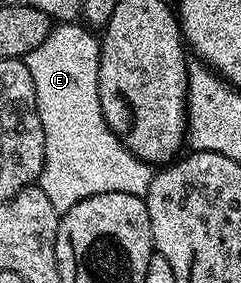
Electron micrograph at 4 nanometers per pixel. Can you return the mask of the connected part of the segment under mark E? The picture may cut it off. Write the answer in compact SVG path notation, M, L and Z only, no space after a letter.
M58 22L51 27L48 38L24 57L36 88L36 106L44 130L40 187L60 214L101 192L145 197L150 185L151 165L133 156L102 113L104 101L98 93L99 51L100 40L93 31L78 22Z

